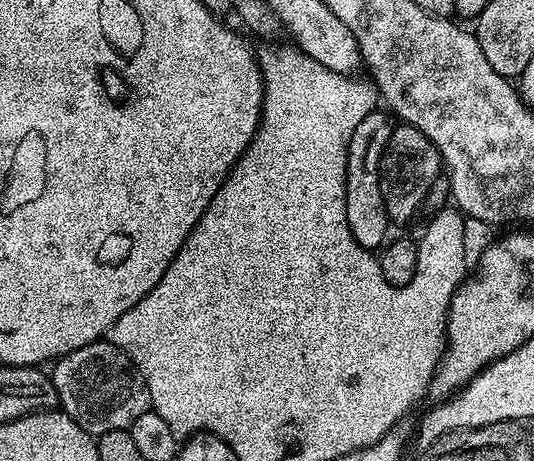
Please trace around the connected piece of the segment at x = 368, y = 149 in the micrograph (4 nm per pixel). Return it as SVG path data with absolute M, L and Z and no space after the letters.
M382 111L365 115L365 119L357 125L357 131L353 131L353 139L349 139L347 152L345 219L349 223L349 231L353 231L353 239L357 239L361 247L372 251L382 250L389 237L387 234L389 218L385 199L381 195L381 175L379 174L381 159L387 150L393 128L392 118L387 113L386 115Z

